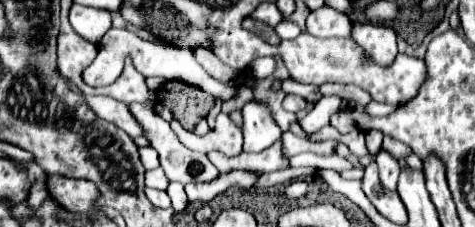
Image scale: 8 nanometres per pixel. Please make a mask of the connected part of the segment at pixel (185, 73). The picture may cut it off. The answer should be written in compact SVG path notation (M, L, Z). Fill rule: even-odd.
M110 29L98 47L98 57L94 59L94 63L84 71L84 81L88 85L110 85L124 69L124 61L132 59L134 67L144 75L144 77L164 77L164 79L180 79L186 81L190 85L198 85L202 91L206 93L214 93L216 97L220 97L222 101L226 101L228 97L234 95L236 87L224 87L222 83L218 83L214 77L210 77L194 59L190 49L176 49L158 41L148 41L138 37L134 31L130 29Z

